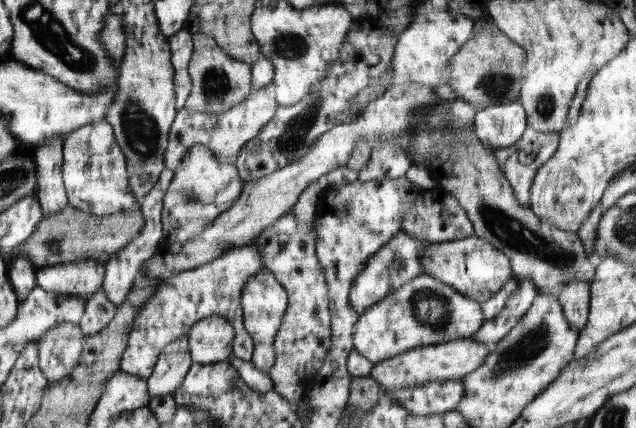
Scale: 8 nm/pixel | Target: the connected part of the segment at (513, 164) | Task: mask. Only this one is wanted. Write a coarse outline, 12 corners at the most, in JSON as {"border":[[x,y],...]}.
{"border":[[526,126],[521,138],[492,150],[513,197],[529,207],[541,164],[554,154],[558,133]]}

